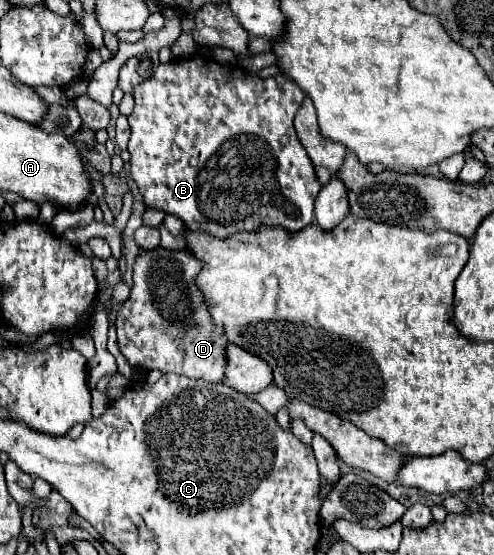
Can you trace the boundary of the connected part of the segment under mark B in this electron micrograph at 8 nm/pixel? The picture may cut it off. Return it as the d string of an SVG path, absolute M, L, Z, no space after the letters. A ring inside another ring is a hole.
M193 54L185 58L173 58L171 62L161 64L151 78L147 78L145 82L137 84L137 88L133 88L133 98L135 98L135 110L129 116L131 138L127 146L131 154L131 160L129 160L131 178L151 208L159 208L159 210L165 210L167 214L175 214L187 224L189 230L203 232L215 238L229 238L237 232L257 232L261 226L281 226L289 232L297 232L313 222L313 202L315 202L317 190L321 190L321 182L317 180L313 162L309 160L293 128L293 116L297 108L301 106L305 94L289 78L285 78L283 74L277 74L271 78L259 78L255 72L247 72L239 66L223 66L215 62L211 56Z

